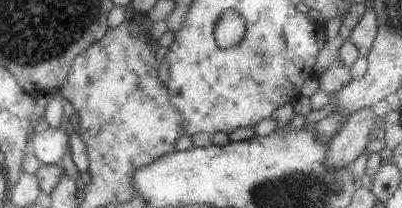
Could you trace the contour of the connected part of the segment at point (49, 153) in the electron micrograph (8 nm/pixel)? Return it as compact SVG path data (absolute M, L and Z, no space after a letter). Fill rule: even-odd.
M45 128L29 136L27 152L37 156L43 166L55 166L67 154L69 136L61 128Z

